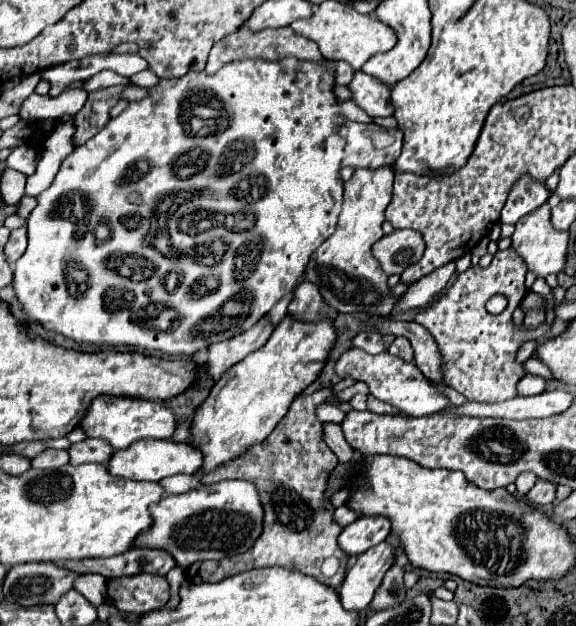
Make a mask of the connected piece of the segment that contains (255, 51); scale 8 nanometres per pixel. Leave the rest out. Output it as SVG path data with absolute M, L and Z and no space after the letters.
M240 27L238 31L234 31L232 35L220 39L212 51L210 51L210 57L208 57L208 63L206 63L206 73L212 75L216 73L218 69L222 69L226 63L232 63L232 61L240 61L240 59L268 59L268 61L280 61L284 57L296 57L296 59L302 59L302 61L312 61L312 63L326 63L326 59L320 55L318 47L314 41L302 37L302 35L296 35L290 27L284 27L284 29L264 29L264 31L258 31L258 33L252 33L248 31L248 27Z

